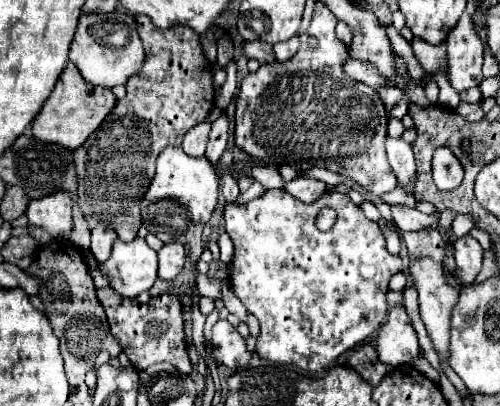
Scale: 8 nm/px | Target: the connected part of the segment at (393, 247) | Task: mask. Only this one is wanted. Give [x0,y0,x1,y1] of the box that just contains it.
[381,226,401,254]

